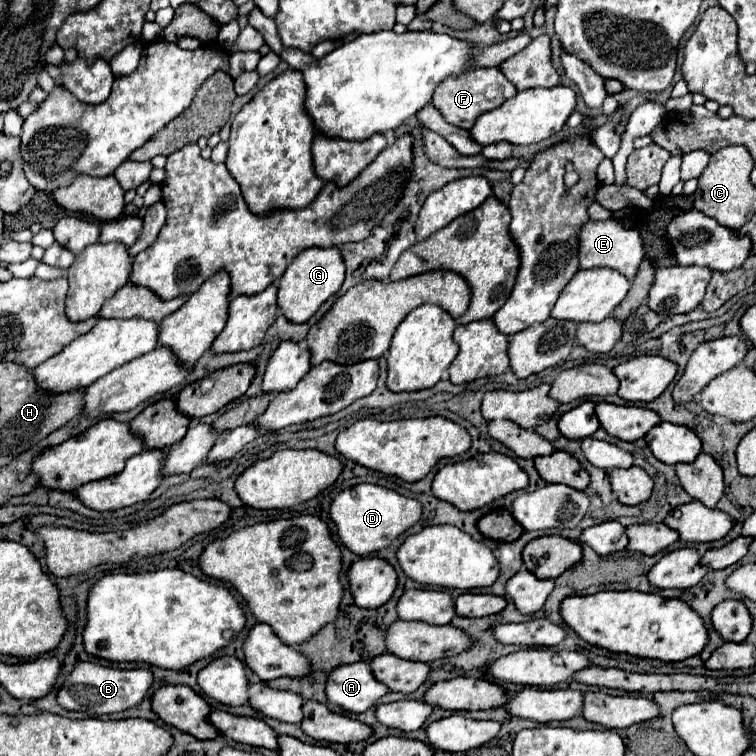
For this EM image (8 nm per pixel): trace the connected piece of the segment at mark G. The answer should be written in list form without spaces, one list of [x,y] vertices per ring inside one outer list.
[[[306,248],[292,260],[284,276],[278,280],[278,308],[292,322],[306,322],[324,300],[340,290],[344,272],[346,266],[340,248]]]

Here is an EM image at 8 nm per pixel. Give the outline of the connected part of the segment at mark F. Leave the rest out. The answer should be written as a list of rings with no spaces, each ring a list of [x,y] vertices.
[[[472,68],[464,76],[444,80],[444,84],[440,84],[440,88],[436,88],[432,104],[436,108],[440,108],[440,112],[444,114],[444,118],[450,124],[470,130],[474,126],[474,122],[478,120],[478,116],[482,116],[488,110],[494,110],[508,98],[516,96],[516,92],[518,90],[514,88],[514,84],[508,82],[508,78],[498,68]]]

